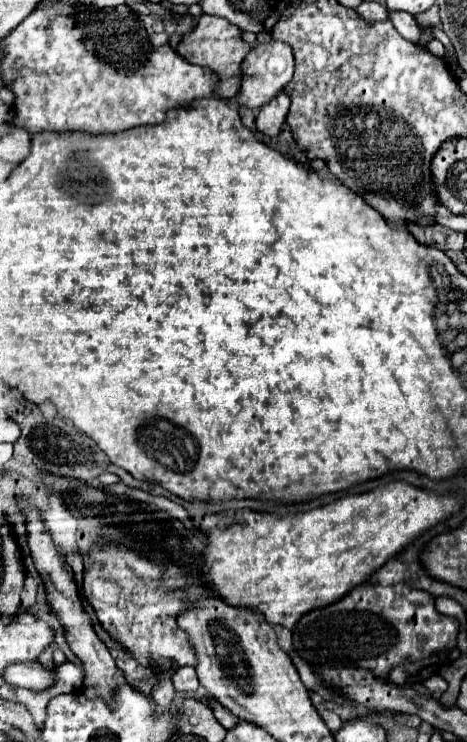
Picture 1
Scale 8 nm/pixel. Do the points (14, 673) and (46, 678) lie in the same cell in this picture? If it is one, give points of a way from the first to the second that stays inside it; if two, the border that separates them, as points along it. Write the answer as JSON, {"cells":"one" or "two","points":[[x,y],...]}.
{"cells":"one","points":[[30,677]]}

